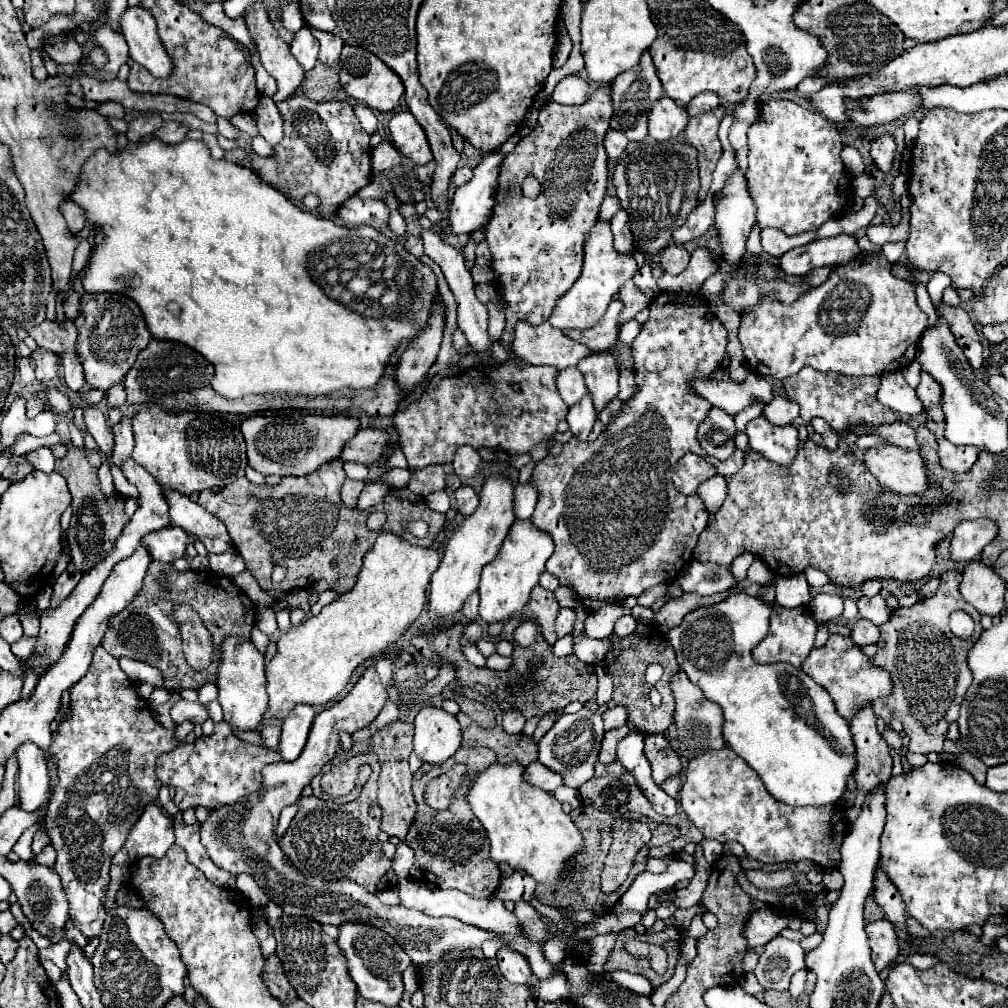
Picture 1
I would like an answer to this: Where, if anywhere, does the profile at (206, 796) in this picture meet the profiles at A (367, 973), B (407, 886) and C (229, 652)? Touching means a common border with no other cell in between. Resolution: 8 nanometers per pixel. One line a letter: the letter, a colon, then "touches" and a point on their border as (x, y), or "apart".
A: apart
B: apart
C: touches (228, 723)

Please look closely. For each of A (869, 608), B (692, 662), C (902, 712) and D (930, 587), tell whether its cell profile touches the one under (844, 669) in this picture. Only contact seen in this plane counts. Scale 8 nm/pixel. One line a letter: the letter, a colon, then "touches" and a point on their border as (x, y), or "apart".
A: apart
B: touches (828, 693)
C: touches (890, 678)
D: apart

